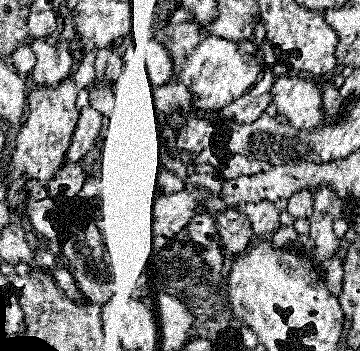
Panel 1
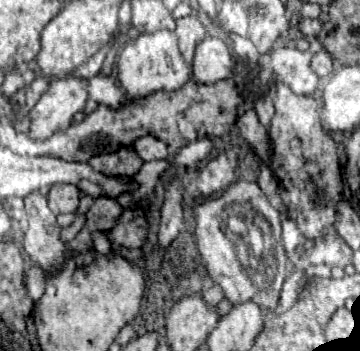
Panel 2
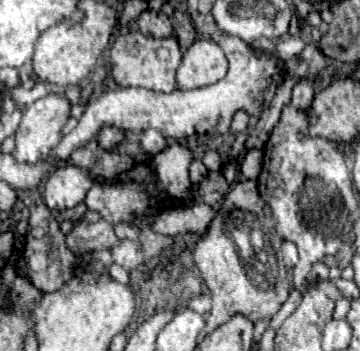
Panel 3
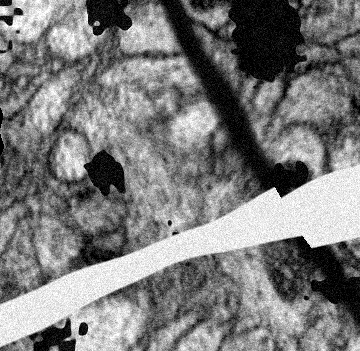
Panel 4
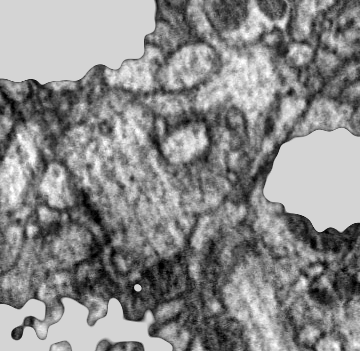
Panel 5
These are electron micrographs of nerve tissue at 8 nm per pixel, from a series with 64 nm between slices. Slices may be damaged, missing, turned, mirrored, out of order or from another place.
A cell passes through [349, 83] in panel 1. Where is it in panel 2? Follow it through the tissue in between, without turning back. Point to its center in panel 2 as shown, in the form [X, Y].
[14, 81]

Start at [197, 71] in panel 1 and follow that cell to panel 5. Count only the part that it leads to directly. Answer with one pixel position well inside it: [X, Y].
[130, 64]

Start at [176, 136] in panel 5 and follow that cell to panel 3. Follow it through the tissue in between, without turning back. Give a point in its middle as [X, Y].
[171, 165]

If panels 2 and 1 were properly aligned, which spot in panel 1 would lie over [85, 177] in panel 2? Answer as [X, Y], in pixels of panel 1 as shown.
[278, 180]

